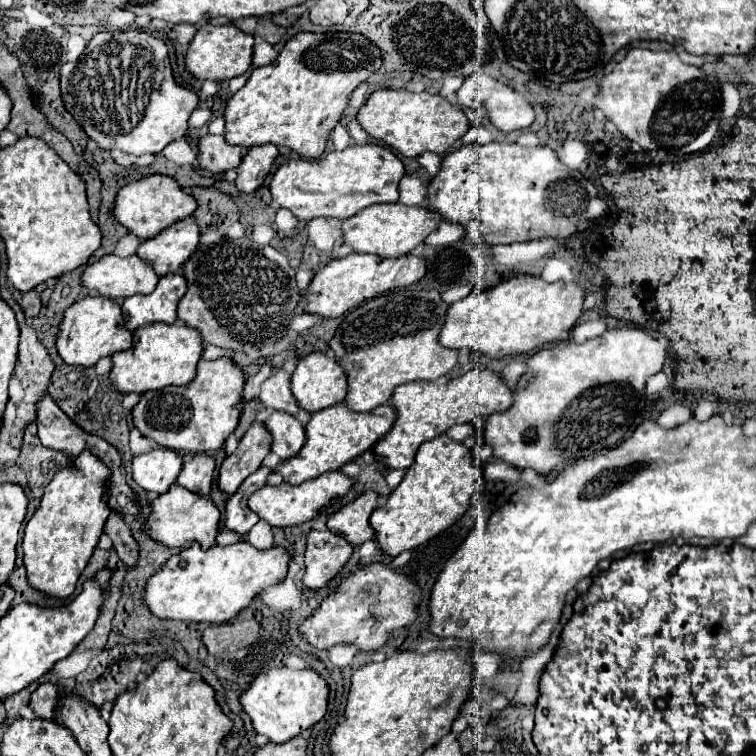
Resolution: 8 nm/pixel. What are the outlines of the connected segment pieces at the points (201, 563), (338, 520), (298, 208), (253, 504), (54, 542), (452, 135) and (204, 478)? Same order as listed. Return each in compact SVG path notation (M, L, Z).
M236 542L232 546L202 550L198 544L192 544L172 556L164 568L148 580L144 600L158 618L222 624L236 618L242 608L248 608L262 590L280 584L288 574L288 562L290 554L280 546L258 550L250 542Z
M364 492L354 502L346 504L328 518L328 528L344 536L352 546L360 546L366 540L374 538L370 526L370 514L380 506L380 496L376 492Z
M382 144L348 146L318 160L290 158L276 170L270 192L278 206L288 208L300 220L312 218L350 218L366 206L398 202L398 182L404 176L402 160Z
M336 470L336 472L328 472L322 474L314 480L308 480L300 486L292 486L288 482L282 482L280 486L264 486L258 492L254 492L248 500L248 506L262 518L266 520L270 526L278 526L278 528L286 528L286 526L298 526L304 524L312 518L316 518L320 514L320 510L330 504L330 500L346 496L354 486L354 480L348 478L344 472Z
M82 452L68 466L60 468L44 490L40 506L28 520L24 530L24 566L28 570L28 584L54 598L68 598L76 580L88 564L98 538L104 530L104 522L110 514L108 502L108 468L92 456Z
M376 90L358 112L358 122L376 140L388 144L406 158L418 158L424 152L446 154L470 128L470 120L462 108L454 108L440 94L408 92L408 90Z
M198 454L194 458L188 458L184 462L184 468L178 476L178 484L188 488L190 492L202 494L206 498L210 498L210 490L212 490L212 478L214 478L214 458L208 454Z

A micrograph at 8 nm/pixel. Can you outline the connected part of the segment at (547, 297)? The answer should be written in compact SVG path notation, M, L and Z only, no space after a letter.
M514 276L498 286L472 292L454 302L446 312L440 344L446 348L470 348L490 358L524 354L544 344L568 338L570 328L582 316L584 288L576 282L544 282L538 276Z

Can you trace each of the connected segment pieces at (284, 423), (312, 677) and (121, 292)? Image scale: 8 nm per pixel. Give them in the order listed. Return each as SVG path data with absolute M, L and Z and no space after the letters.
M274 412L264 424L274 438L272 452L278 454L282 460L296 456L306 442L304 426L286 412Z
M274 668L270 672L258 674L250 688L240 696L242 708L252 718L254 730L258 734L268 736L272 742L286 742L296 738L302 730L312 728L320 722L328 708L328 684L326 680L306 668L306 670L292 670L292 668Z
M108 254L88 268L82 274L82 282L88 290L96 290L100 296L118 300L134 294L148 294L156 288L160 276L152 272L152 264L140 260L140 256L132 254L120 258L116 254Z

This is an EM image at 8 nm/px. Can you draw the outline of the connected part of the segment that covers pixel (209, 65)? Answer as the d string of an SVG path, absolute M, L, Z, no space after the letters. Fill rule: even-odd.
M206 24L198 28L194 40L190 42L188 54L186 54L186 70L194 74L194 78L200 80L230 80L236 76L242 76L252 66L252 52L254 52L254 36L238 30L234 24L226 26L214 26Z

